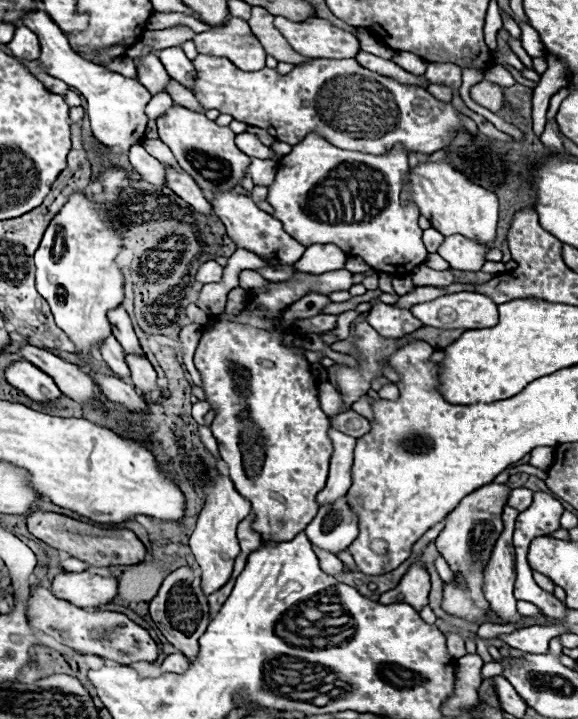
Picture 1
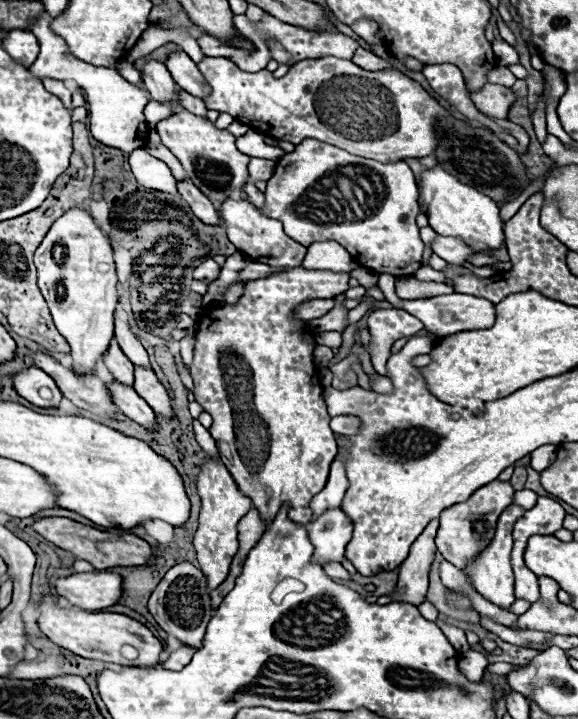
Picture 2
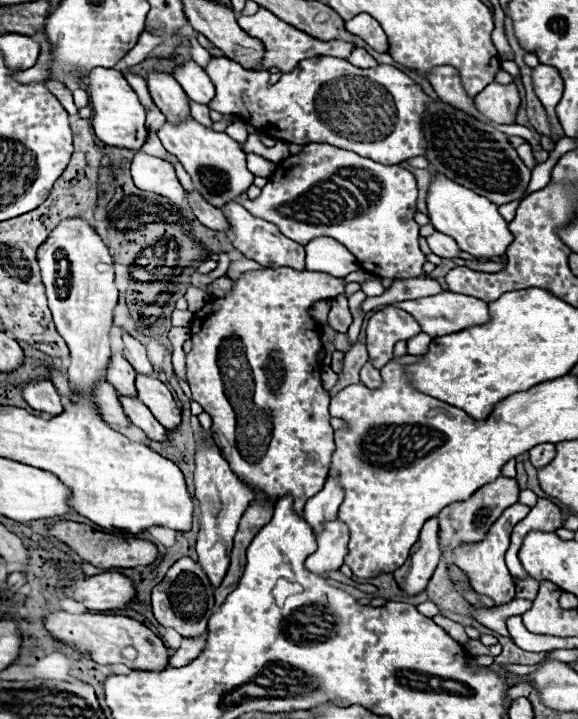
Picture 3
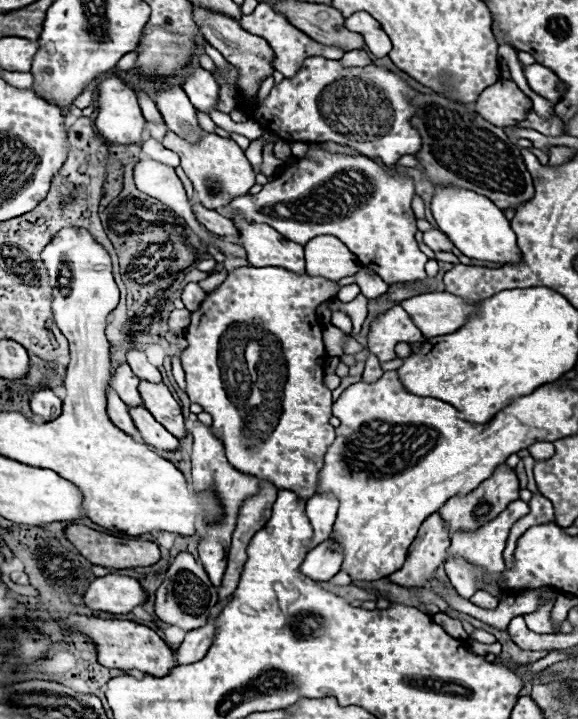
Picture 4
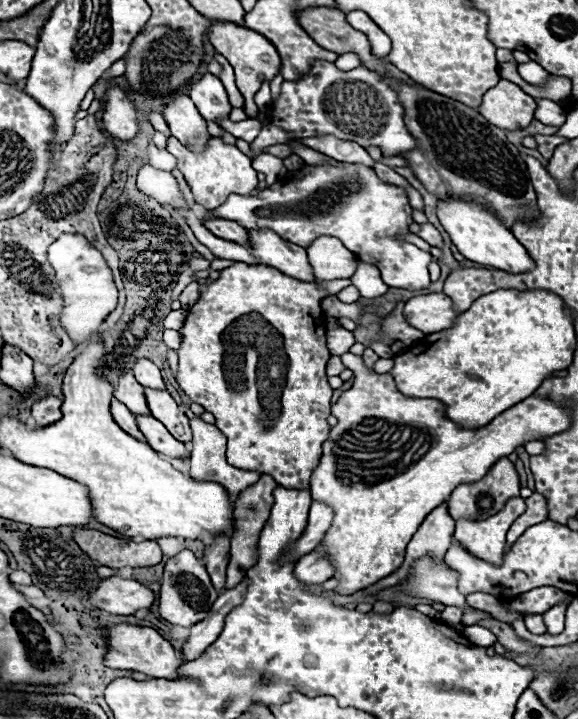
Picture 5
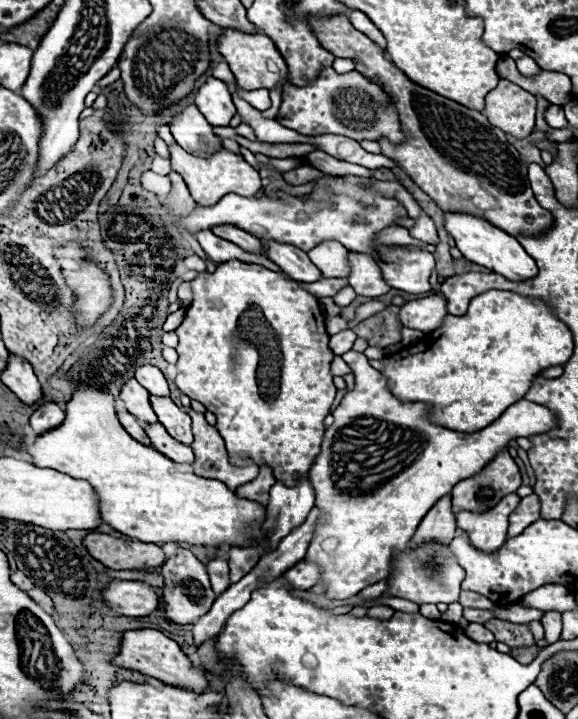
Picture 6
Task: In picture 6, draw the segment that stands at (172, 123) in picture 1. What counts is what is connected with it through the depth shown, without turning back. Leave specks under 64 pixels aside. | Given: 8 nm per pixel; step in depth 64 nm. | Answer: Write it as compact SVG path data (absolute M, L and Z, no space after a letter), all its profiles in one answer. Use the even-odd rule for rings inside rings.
M176 142L168 146L170 156L172 156L172 170L176 170L178 174L182 174L184 182L190 188L192 198L202 204L202 206L210 206L220 202L220 198L224 198L224 194L240 194L240 196L254 196L262 184L260 184L260 176L258 170L254 170L244 156L234 154L226 148L216 150L214 154L210 154L208 158L200 158L200 156L192 156L188 154L184 148L180 148Z

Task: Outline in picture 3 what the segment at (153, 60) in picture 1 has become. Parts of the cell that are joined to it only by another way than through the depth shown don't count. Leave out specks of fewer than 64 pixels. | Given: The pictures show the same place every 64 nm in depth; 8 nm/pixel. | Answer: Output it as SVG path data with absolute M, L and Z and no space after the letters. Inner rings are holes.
M150 68L146 82L154 104L166 114L168 122L178 124L190 116L188 96L168 72L162 72L160 68Z

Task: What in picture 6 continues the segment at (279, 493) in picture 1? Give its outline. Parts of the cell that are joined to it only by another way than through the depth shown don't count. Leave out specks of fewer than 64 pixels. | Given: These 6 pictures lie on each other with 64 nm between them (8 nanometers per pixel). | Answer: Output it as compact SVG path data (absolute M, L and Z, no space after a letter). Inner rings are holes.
M228 260L222 262L214 274L202 272L200 276L196 276L192 280L192 290L194 290L194 300L186 310L184 322L176 328L176 334L180 338L180 344L176 348L178 352L178 362L176 362L176 386L180 388L182 394L190 396L192 400L198 400L200 404L206 406L208 412L216 414L218 424L216 428L220 430L220 434L226 440L228 446L228 454L232 458L232 462L236 462L236 466L246 466L248 462L256 462L256 466L270 466L274 472L274 478L284 482L286 486L294 486L296 478L300 478L300 474L308 474L312 468L312 462L316 462L316 454L320 454L320 442L324 436L324 418L330 414L330 406L334 402L336 396L336 388L332 384L332 374L330 374L330 362L334 358L332 350L328 348L328 332L324 322L324 314L320 308L320 302L314 294L310 294L308 290L304 290L298 282L284 278L280 272L272 272L264 266L258 264L246 264L240 260Z

